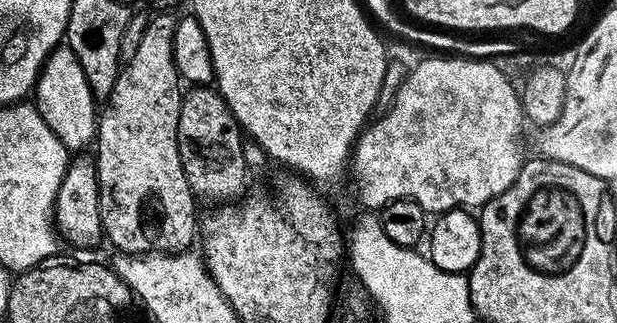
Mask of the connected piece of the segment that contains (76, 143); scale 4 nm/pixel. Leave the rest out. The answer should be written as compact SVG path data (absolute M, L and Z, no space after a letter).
M65 45L55 47L46 58L42 72L34 83L32 102L38 108L40 117L44 117L44 125L60 137L67 152L82 153L95 142L98 134L99 112L95 109L96 100L88 85L88 77L84 77L84 69L80 61L76 61L76 53Z

